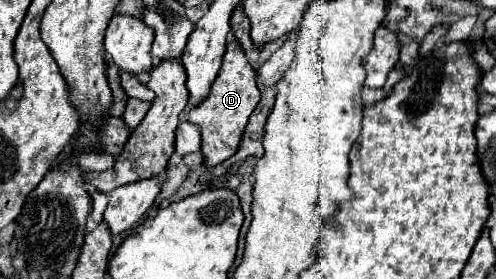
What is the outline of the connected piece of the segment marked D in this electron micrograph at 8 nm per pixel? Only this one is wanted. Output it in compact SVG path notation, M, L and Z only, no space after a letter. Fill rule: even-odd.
M231 41L231 43L227 43L227 51L223 55L223 65L221 65L215 81L211 83L209 95L199 105L185 111L185 119L201 129L201 151L205 155L205 165L215 167L217 163L229 159L229 155L233 155L233 151L237 151L237 143L241 141L247 119L253 113L253 109L257 107L259 97L261 97L255 77L257 77L257 73L251 67L251 63L247 61L245 53L241 51L241 45Z

